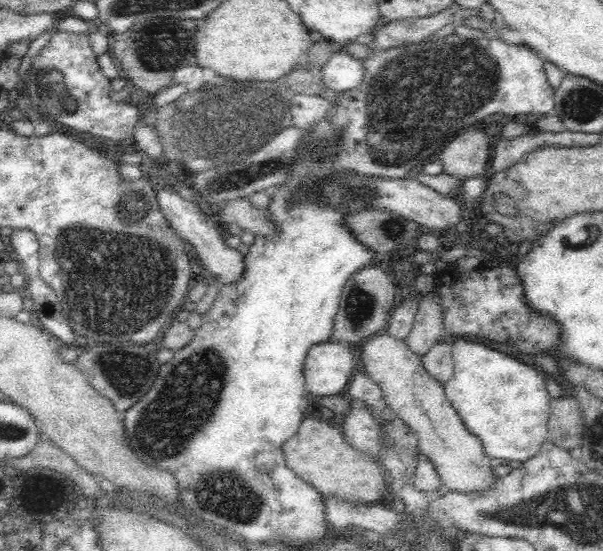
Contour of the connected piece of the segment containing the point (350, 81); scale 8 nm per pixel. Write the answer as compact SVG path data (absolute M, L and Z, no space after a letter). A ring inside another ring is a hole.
M345 50L335 53L323 67L323 79L328 89L341 92L359 87L365 73L367 70L363 66L363 61L355 59Z

